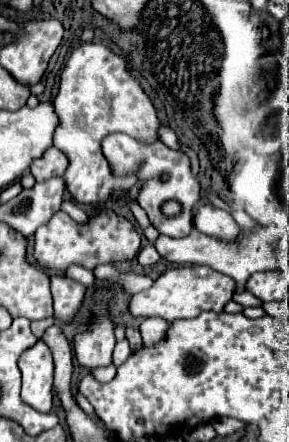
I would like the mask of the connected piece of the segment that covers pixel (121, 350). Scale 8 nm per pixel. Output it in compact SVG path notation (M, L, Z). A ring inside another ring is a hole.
M127 339L117 341L113 350L113 363L119 367L129 355L131 355L131 347L129 347Z

